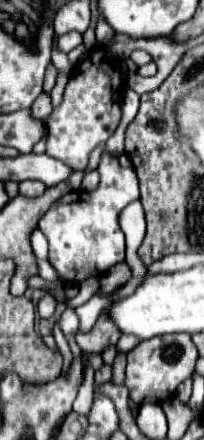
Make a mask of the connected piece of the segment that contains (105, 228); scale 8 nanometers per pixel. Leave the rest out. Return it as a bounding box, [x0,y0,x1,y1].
[38,153,138,283]

